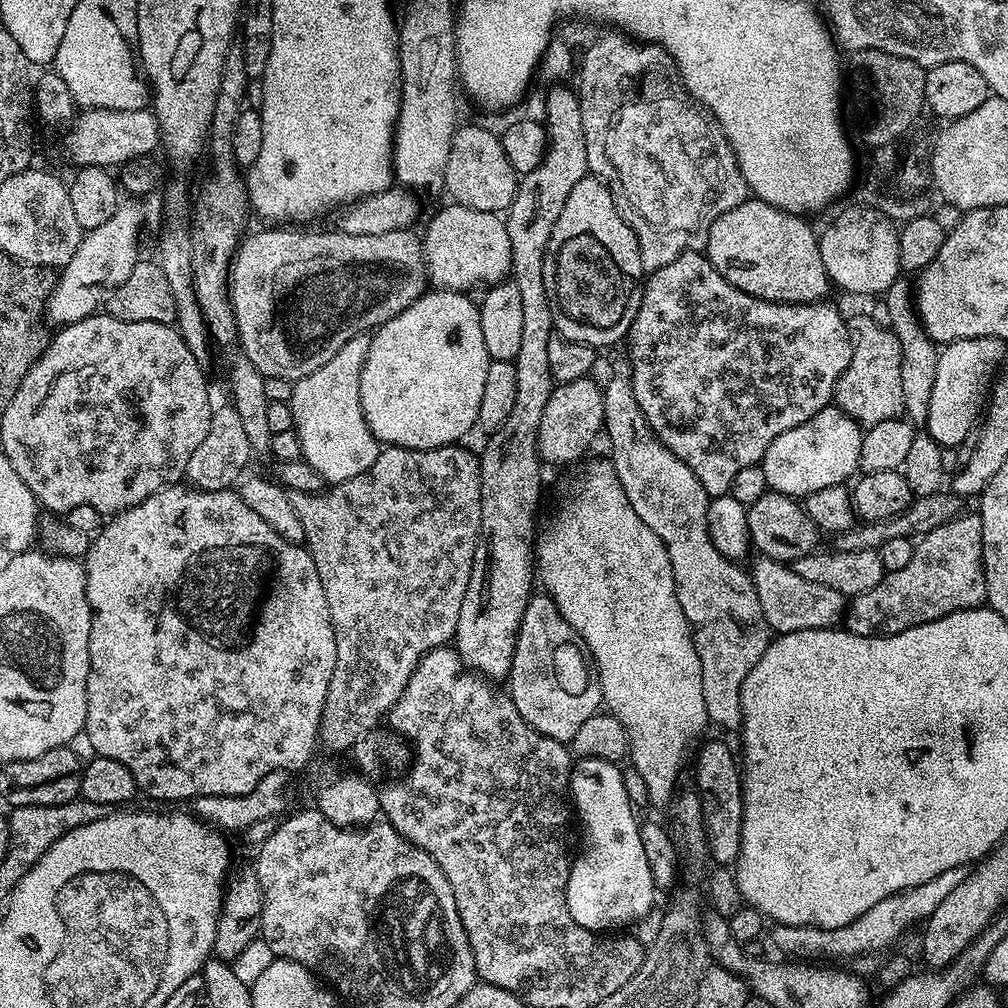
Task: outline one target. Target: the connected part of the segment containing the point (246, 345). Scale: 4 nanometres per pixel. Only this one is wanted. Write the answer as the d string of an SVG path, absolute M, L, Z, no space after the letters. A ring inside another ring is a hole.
M268 226L265 232L256 232L253 236L245 235L240 241L232 257L232 268L228 272L228 296L232 300L232 309L236 319L236 339L238 348L241 348L243 359L248 360L262 375L274 378L286 378L293 382L301 380L306 374L314 374L318 366L330 362L350 338L375 330L390 318L394 318L406 306L410 306L418 297L423 296L429 287L428 269L424 267L424 245L415 231L401 230L378 234L346 234L339 230L333 232L299 232L296 226Z

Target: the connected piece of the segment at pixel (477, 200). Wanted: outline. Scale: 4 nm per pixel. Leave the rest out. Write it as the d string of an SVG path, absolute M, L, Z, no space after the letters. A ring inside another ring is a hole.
M461 123L454 134L454 142L450 146L450 159L446 161L444 188L451 199L462 206L470 206L470 210L486 210L497 214L507 213L508 207L516 197L518 174L514 166L510 166L510 158L506 158L506 150L502 150L499 135L480 124Z

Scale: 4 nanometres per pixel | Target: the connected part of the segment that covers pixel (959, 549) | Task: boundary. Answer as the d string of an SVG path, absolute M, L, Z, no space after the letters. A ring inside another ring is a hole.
M979 511L967 512L938 526L938 530L930 530L930 534L919 537L915 541L914 558L910 558L909 564L902 566L902 570L885 572L882 582L878 582L874 590L866 590L866 594L851 597L842 620L843 627L859 636L889 636L902 634L902 630L910 630L910 626L922 626L926 622L946 618L946 614L954 614L958 610L981 607L988 599L986 574L980 549L982 518Z

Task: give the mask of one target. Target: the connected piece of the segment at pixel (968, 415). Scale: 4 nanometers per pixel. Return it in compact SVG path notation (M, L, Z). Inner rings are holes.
M966 338L939 349L926 433L942 449L959 449L960 443L977 427L985 411L994 377L1000 365L1005 363L1004 348L1006 344L1003 340Z

